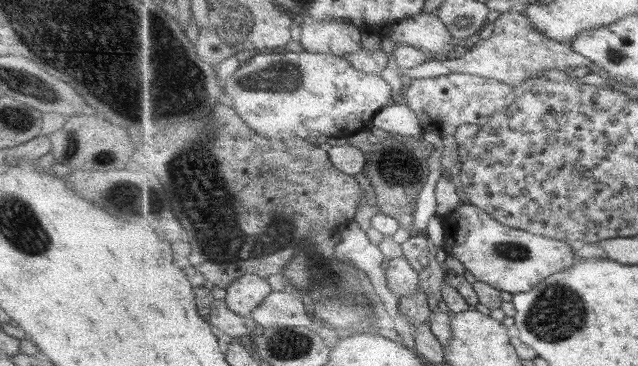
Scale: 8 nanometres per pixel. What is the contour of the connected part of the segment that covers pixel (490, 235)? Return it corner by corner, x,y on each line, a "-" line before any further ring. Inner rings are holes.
472,204
449,213
443,218
443,227
443,249
448,255
458,259
477,280
513,296
579,261
566,241
505,226

